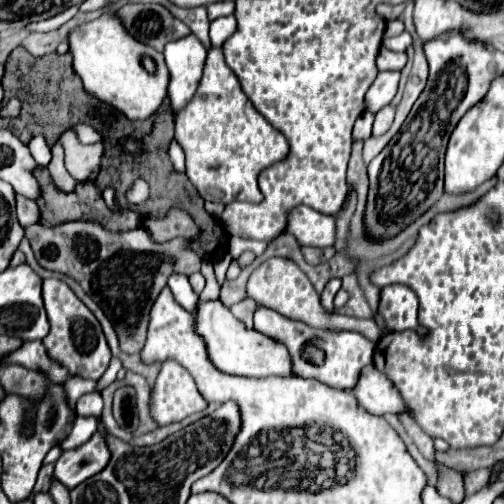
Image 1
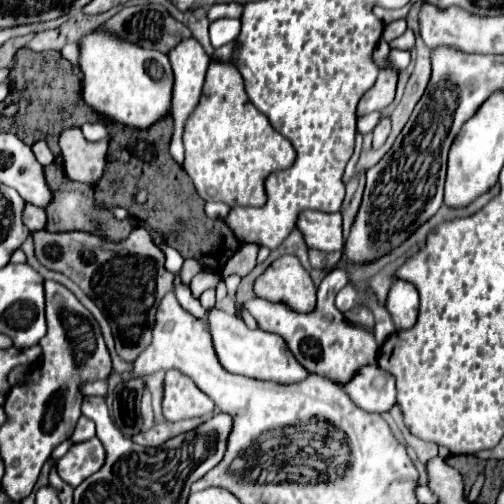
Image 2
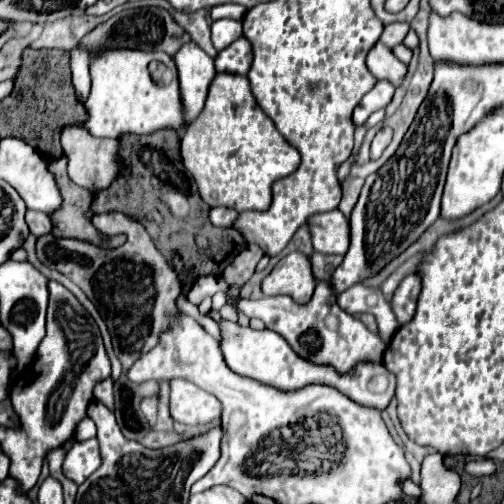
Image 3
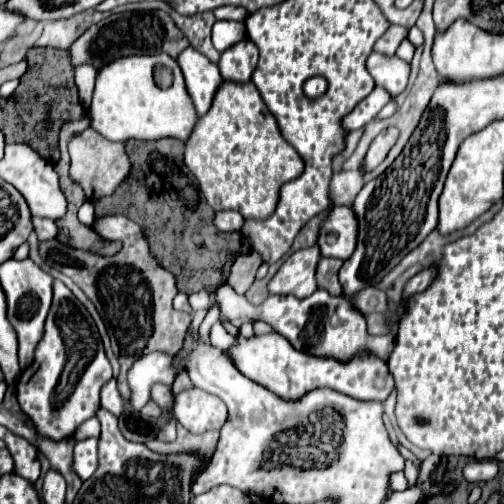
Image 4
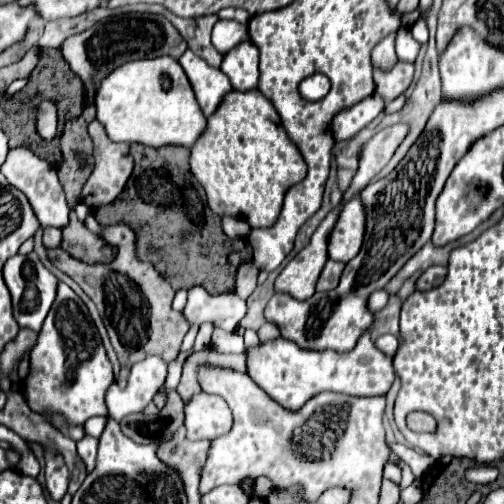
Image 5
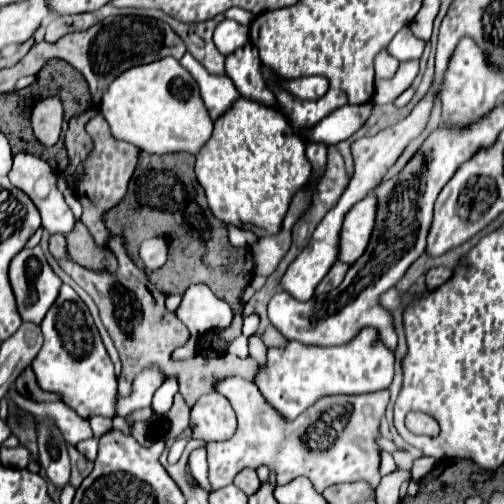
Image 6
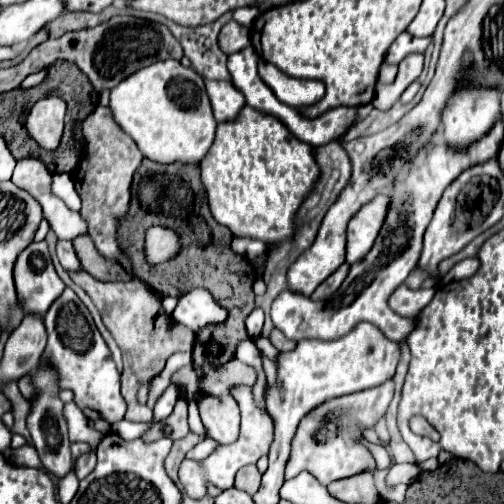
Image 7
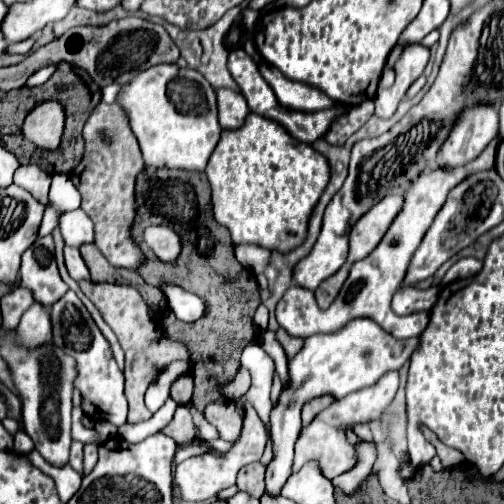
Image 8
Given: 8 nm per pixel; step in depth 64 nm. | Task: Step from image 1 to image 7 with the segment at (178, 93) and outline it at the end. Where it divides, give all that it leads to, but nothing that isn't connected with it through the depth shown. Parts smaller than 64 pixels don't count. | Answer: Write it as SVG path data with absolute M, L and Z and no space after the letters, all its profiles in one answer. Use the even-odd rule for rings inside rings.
M206 80L206 88L208 88L208 96L212 100L216 122L236 120L240 110L246 104L242 92L228 82L208 82Z

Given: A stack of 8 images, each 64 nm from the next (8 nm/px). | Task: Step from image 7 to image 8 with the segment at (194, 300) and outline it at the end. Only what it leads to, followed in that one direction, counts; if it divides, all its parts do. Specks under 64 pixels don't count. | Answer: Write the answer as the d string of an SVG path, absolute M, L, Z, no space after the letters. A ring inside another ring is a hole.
M164 284L160 290L166 296L168 308L176 314L176 318L180 322L196 322L202 316L204 304L196 294L184 290L176 284Z

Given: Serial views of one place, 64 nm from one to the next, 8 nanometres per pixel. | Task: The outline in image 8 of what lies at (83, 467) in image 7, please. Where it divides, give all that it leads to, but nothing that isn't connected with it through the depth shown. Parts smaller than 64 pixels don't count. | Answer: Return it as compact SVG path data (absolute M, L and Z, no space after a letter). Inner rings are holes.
M96 442L84 444L84 474L90 474L92 468L96 466L96 460L98 460L98 448L100 448L100 444L96 444Z

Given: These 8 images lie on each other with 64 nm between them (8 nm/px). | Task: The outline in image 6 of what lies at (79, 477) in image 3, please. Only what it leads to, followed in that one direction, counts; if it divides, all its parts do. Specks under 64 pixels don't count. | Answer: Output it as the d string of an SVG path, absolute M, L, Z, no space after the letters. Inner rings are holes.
M92 438L92 440L84 440L84 442L78 442L76 448L88 458L88 460L94 460L96 458L96 448L98 448L98 440Z

